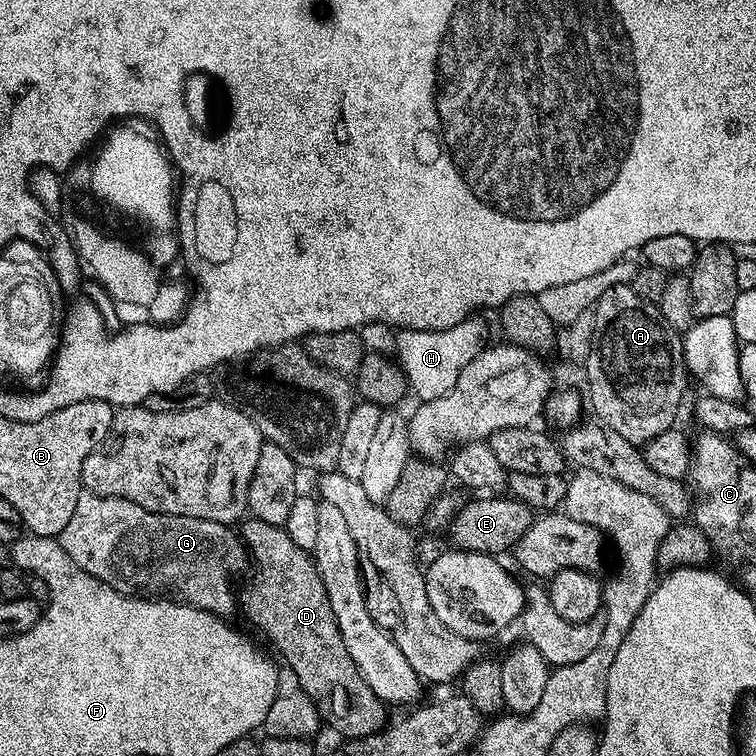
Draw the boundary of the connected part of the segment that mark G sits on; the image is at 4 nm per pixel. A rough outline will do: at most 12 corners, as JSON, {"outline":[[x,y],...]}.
{"outline":[[84,490],[58,543],[123,596],[228,618],[229,525]]}

